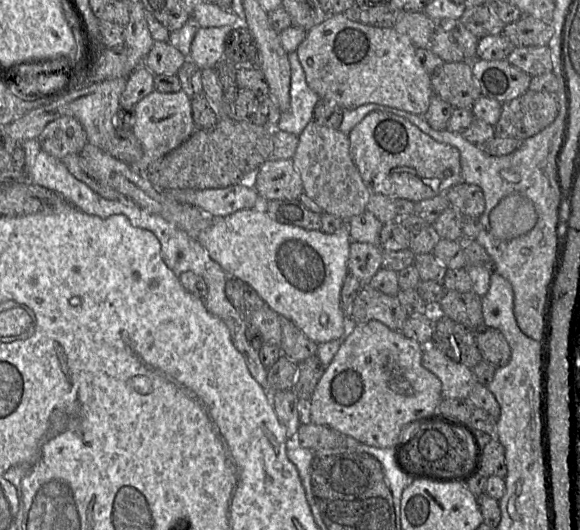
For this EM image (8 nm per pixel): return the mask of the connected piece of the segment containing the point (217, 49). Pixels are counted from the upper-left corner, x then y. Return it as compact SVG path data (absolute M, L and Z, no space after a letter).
M230 26L198 28L192 41L189 59L199 69L213 69L223 59L223 41Z

